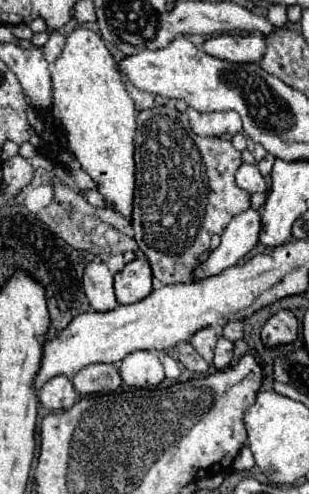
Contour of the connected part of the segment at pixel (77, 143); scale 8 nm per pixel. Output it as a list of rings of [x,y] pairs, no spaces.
[[[77,27],[67,35],[65,49],[53,65],[53,109],[65,129],[65,145],[81,167],[99,183],[99,193],[113,203],[115,211],[131,217],[135,165],[135,107],[123,85],[117,61],[105,41],[87,27]]]

